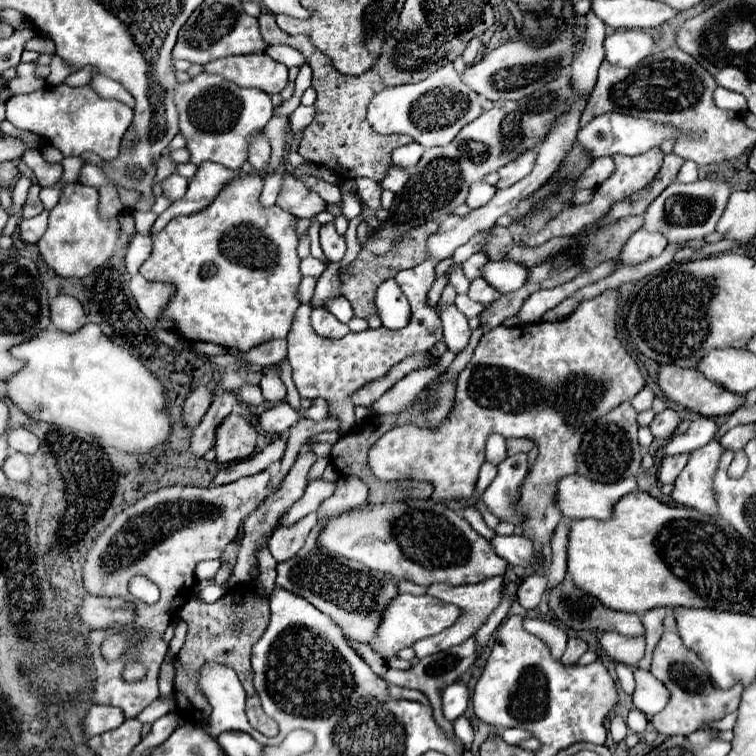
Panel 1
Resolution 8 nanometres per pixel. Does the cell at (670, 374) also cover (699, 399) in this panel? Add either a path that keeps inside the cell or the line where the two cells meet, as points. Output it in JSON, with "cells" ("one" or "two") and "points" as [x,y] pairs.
{"cells":"one","points":[[680,393]]}

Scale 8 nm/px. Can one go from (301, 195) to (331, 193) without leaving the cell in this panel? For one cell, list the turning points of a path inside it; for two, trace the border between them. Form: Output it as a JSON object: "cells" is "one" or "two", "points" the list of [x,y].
{"cells":"two","points":[[301,178],[327,204]]}

